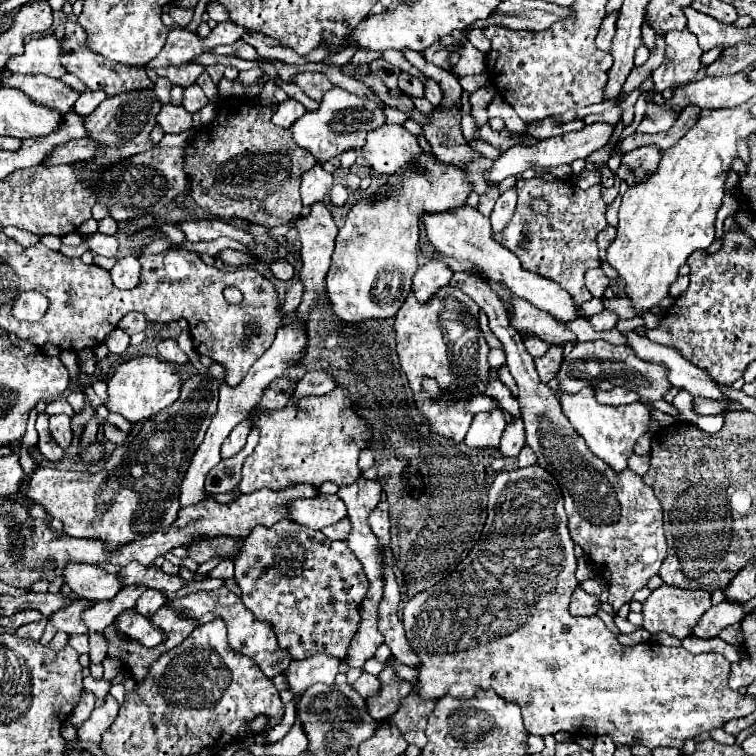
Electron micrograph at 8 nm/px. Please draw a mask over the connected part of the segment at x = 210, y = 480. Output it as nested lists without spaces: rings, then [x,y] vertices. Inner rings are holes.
[[[251,431],[249,439],[247,439],[247,445],[243,447],[243,453],[239,453],[235,457],[229,457],[229,459],[223,459],[217,467],[213,467],[209,471],[209,475],[205,479],[205,491],[209,495],[213,495],[213,493],[229,493],[229,491],[233,491],[239,485],[243,461],[255,449],[257,439],[259,437],[255,435],[255,431]]]

